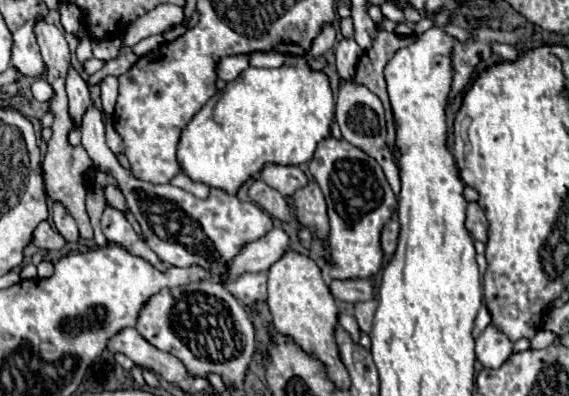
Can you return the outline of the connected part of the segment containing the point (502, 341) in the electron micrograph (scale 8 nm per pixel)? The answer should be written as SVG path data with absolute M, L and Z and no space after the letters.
M489 324L475 340L475 354L485 368L499 368L513 352L513 342L495 324Z

